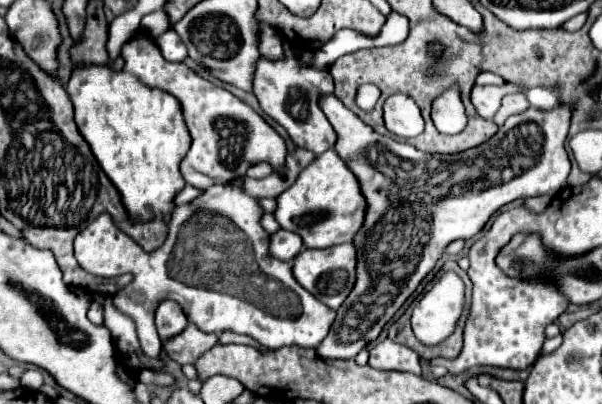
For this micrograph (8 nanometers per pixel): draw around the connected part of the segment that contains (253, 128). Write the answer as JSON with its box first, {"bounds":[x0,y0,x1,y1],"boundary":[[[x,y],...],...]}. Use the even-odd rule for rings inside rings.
{"bounds":[122,31,286,191],"boundary":[[[144,31],[124,43],[122,57],[126,61],[126,73],[136,75],[150,87],[172,93],[182,103],[184,119],[192,137],[190,151],[180,163],[180,173],[188,185],[204,191],[216,183],[244,177],[248,167],[262,161],[270,163],[274,171],[282,171],[282,163],[286,163],[286,143],[250,105],[234,97],[230,91],[202,79],[186,63],[166,61],[156,43],[150,41]]]}

